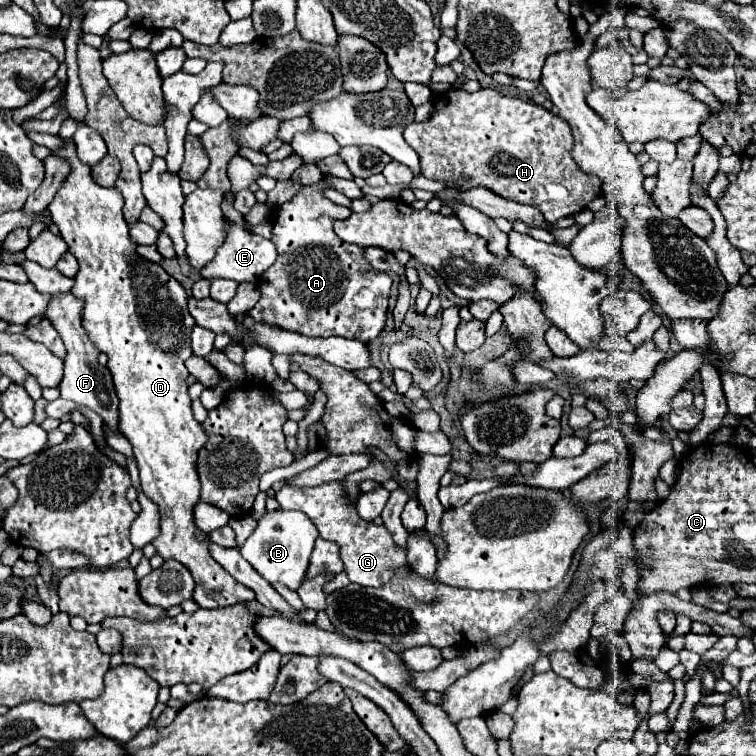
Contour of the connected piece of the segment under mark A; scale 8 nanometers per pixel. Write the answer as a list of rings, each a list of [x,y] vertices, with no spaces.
[[[322,178],[318,184],[304,186],[296,192],[292,200],[270,210],[272,222],[272,242],[276,244],[278,258],[276,262],[260,276],[260,300],[248,312],[256,322],[272,322],[274,326],[284,326],[284,330],[294,330],[304,336],[328,338],[357,339],[368,343],[378,338],[386,324],[386,308],[388,308],[388,292],[392,286],[392,278],[386,272],[372,270],[372,266],[364,258],[364,248],[358,244],[342,242],[334,232],[334,222],[350,216],[350,210],[344,206],[336,206],[328,202],[324,190],[330,188],[328,180]]]

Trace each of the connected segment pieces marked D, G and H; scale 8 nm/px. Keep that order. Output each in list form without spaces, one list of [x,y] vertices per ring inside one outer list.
[[[64,138],[62,146],[58,150],[52,150],[52,156],[64,158],[70,164],[70,174],[64,180],[64,186],[56,192],[54,200],[48,206],[48,212],[52,216],[52,222],[58,226],[60,236],[70,246],[70,252],[76,256],[80,270],[74,278],[72,294],[84,298],[84,314],[82,314],[82,326],[88,330],[88,336],[96,344],[96,348],[104,354],[108,354],[108,370],[114,378],[114,388],[120,398],[120,418],[118,418],[118,430],[128,438],[132,444],[132,452],[138,460],[140,468],[140,482],[144,494],[158,506],[160,512],[160,536],[154,538],[154,548],[164,560],[178,560],[184,564],[196,582],[192,600],[200,608],[222,608],[232,606],[236,602],[250,602],[256,596],[248,586],[236,582],[210,554],[208,548],[208,536],[200,532],[200,528],[194,524],[194,506],[200,502],[200,480],[196,470],[198,450],[206,444],[208,436],[204,432],[204,426],[196,422],[192,408],[190,408],[190,396],[188,396],[188,370],[184,362],[192,356],[190,348],[190,332],[194,328],[194,318],[188,314],[186,306],[186,290],[178,280],[174,280],[170,274],[164,272],[160,264],[148,262],[142,258],[136,248],[138,244],[132,242],[128,224],[122,218],[122,206],[124,198],[122,194],[112,186],[104,188],[98,186],[90,176],[90,166],[80,162],[76,156],[76,146],[72,138]]]
[[[332,482],[332,484],[322,484],[322,486],[316,486],[316,488],[298,488],[298,486],[282,486],[280,492],[276,492],[276,500],[282,508],[286,510],[300,510],[304,512],[312,524],[316,526],[320,538],[324,540],[332,540],[340,546],[340,556],[342,556],[342,562],[344,562],[344,572],[348,574],[350,582],[354,584],[362,584],[362,586],[372,586],[372,588],[378,588],[382,584],[386,584],[396,572],[394,568],[398,566],[404,566],[408,564],[406,562],[406,550],[400,548],[394,540],[392,540],[392,534],[384,528],[384,526],[376,526],[374,522],[364,522],[358,512],[356,512],[356,500],[352,500],[344,486],[338,484],[338,482]]]
[[[454,88],[442,92],[434,102],[432,118],[428,122],[408,124],[404,128],[404,138],[420,156],[422,174],[426,178],[444,182],[446,188],[456,190],[470,190],[478,186],[488,188],[506,200],[536,206],[552,224],[556,224],[562,216],[572,216],[584,210],[590,200],[602,194],[600,178],[582,172],[572,158],[574,136],[566,120],[560,120],[538,104],[502,96],[490,88],[478,90],[474,94]]]

